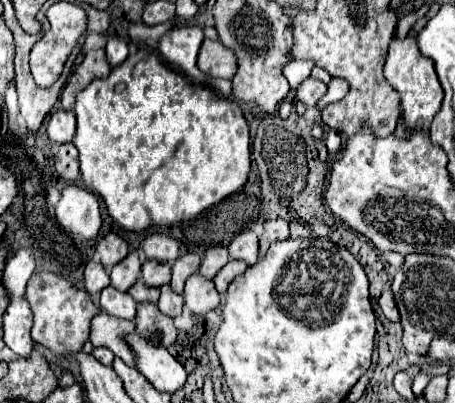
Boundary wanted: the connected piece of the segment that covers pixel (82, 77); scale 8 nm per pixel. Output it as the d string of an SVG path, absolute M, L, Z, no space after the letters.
M92 50L84 56L84 60L76 66L76 70L72 72L66 88L62 90L60 96L60 104L64 110L74 110L76 104L76 94L80 90L84 90L94 78L98 76L108 76L110 74L110 64L106 62L104 50Z

